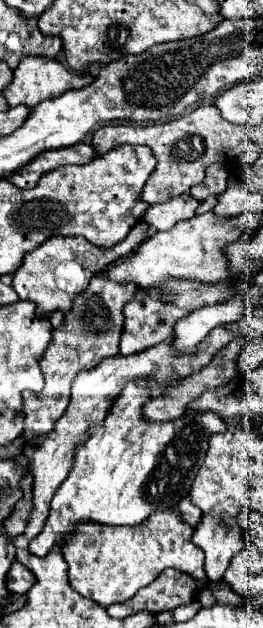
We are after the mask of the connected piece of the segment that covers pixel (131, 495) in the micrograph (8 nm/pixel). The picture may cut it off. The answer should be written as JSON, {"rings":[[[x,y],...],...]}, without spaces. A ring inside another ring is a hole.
{"rings":[[[153,379],[129,383],[105,423],[91,429],[89,441],[77,449],[73,471],[59,485],[51,501],[51,513],[43,531],[29,543],[33,555],[45,557],[55,545],[65,545],[79,523],[141,525],[153,511],[177,507],[187,497],[207,453],[209,437],[225,431],[225,423],[215,413],[201,413],[199,417],[183,415],[167,423],[145,421],[141,417],[143,403],[159,397],[161,391],[165,387],[157,387]]]}

